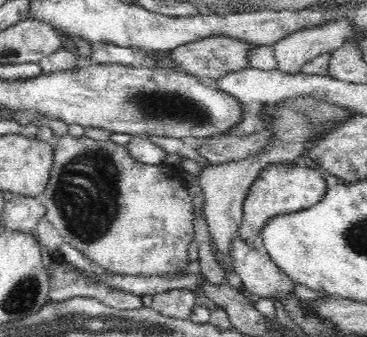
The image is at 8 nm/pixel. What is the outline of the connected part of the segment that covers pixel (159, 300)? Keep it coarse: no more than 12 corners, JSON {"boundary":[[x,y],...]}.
{"boundary":[[183,288],[155,294],[155,311],[189,320],[195,293]]}

